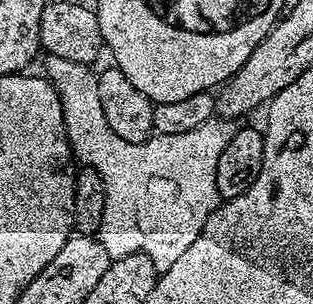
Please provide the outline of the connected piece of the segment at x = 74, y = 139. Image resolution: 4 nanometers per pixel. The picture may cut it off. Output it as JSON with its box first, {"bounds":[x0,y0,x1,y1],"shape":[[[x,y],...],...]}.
{"bounds":[44,55,234,270],"shape":[[[46,55],[44,59],[44,75],[59,94],[59,102],[63,106],[65,133],[74,161],[86,168],[93,168],[99,178],[103,178],[103,222],[96,234],[103,250],[107,250],[113,260],[127,254],[147,254],[147,258],[151,258],[158,270],[169,269],[171,262],[179,262],[180,256],[187,251],[187,246],[199,238],[207,218],[222,203],[219,186],[215,182],[215,170],[219,166],[219,154],[227,150],[227,142],[231,142],[233,137],[234,121],[214,118],[199,126],[199,130],[190,130],[188,134],[154,134],[150,140],[144,140],[141,144],[127,142],[124,138],[119,138],[115,130],[111,130],[107,117],[103,114],[103,106],[99,102],[98,73],[83,62],[71,62],[70,59],[51,55]]]}

